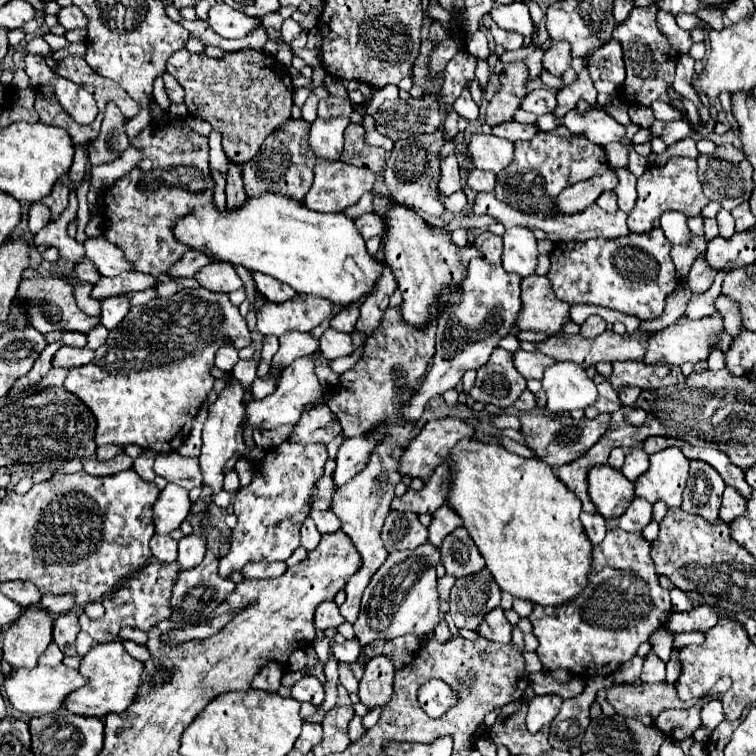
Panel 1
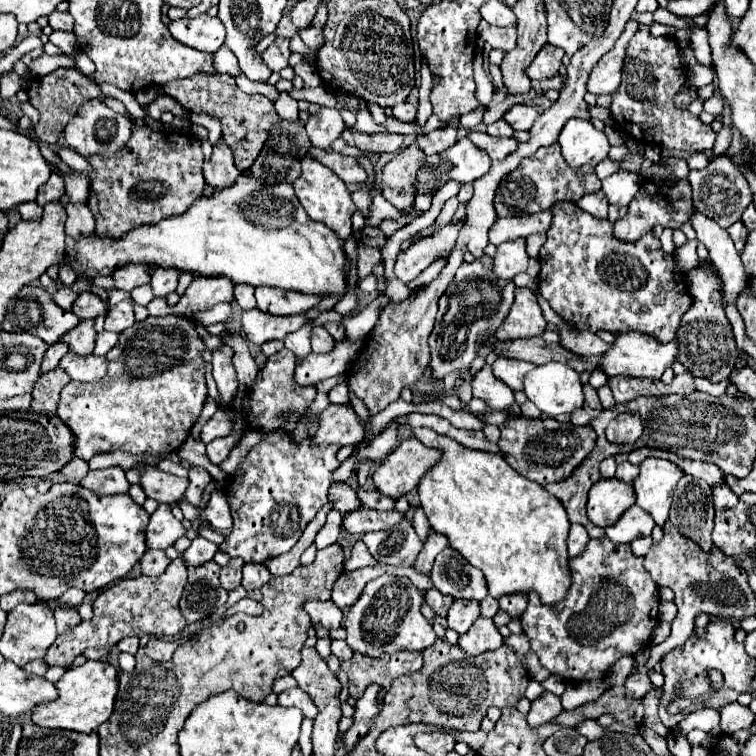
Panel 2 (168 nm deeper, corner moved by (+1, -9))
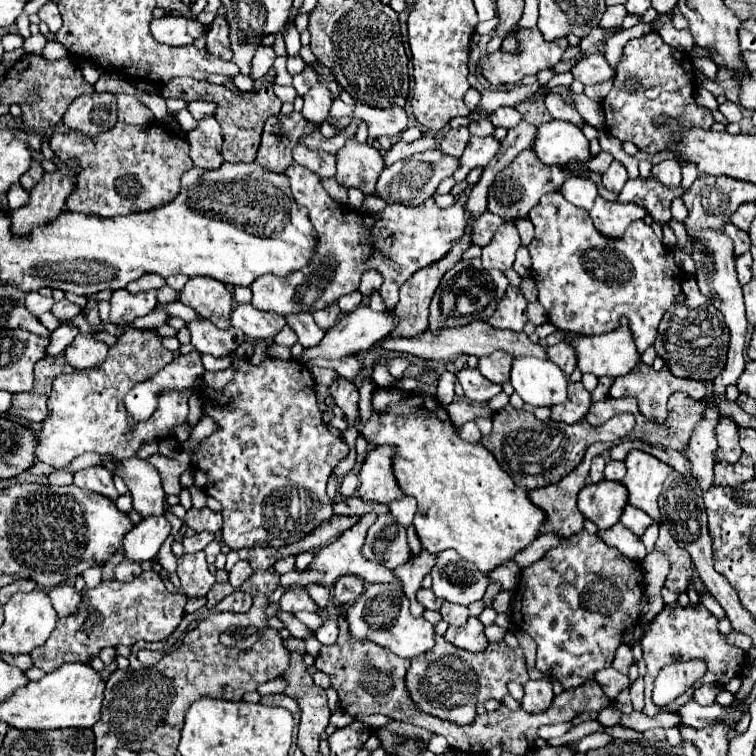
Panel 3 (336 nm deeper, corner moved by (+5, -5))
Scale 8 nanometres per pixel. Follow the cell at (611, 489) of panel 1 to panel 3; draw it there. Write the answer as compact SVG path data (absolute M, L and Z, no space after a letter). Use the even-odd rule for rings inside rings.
M618 481L590 483L578 493L580 513L594 521L600 529L610 529L618 523L622 509L628 503L628 493Z

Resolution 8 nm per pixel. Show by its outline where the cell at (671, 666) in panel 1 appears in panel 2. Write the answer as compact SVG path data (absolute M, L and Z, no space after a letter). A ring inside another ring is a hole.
M656 689L656 691L652 691L652 693L648 693L644 697L644 701L642 701L644 703L644 725L650 727L654 733L666 737L670 733L670 729L664 727L662 721L658 719L658 701L660 701L660 695L662 695L662 691Z

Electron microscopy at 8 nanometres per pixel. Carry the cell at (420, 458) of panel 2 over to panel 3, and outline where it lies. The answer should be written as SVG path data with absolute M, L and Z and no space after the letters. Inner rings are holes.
M380 445L368 453L368 457L360 469L360 497L364 497L366 501L390 503L392 499L400 499L404 495L404 493L400 493L400 485L396 485L396 477L392 473L392 457L394 455L396 455L394 445Z

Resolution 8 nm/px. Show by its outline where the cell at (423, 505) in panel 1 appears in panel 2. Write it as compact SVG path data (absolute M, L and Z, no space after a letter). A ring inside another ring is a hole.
M360 507L356 513L346 513L342 517L342 527L352 533L352 535L362 535L368 531L380 531L380 529L390 529L402 519L402 513L396 511L376 511L368 507Z

